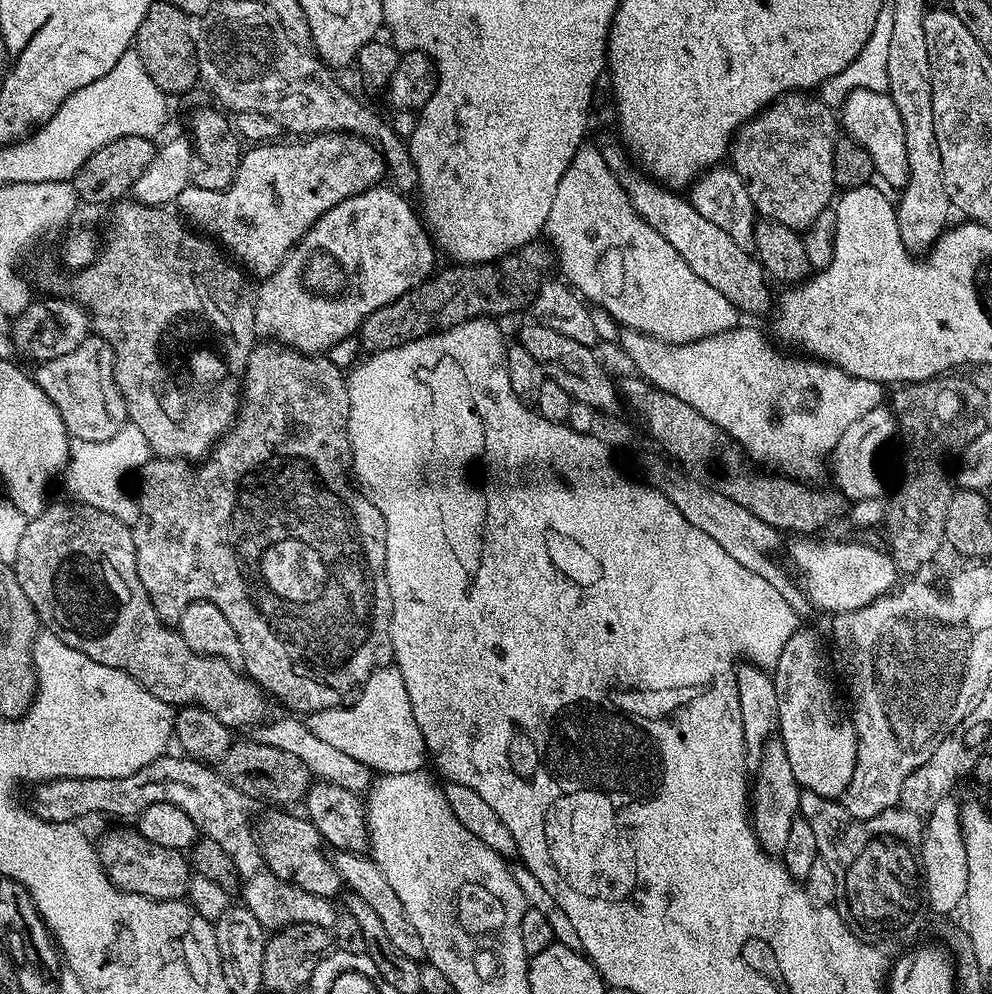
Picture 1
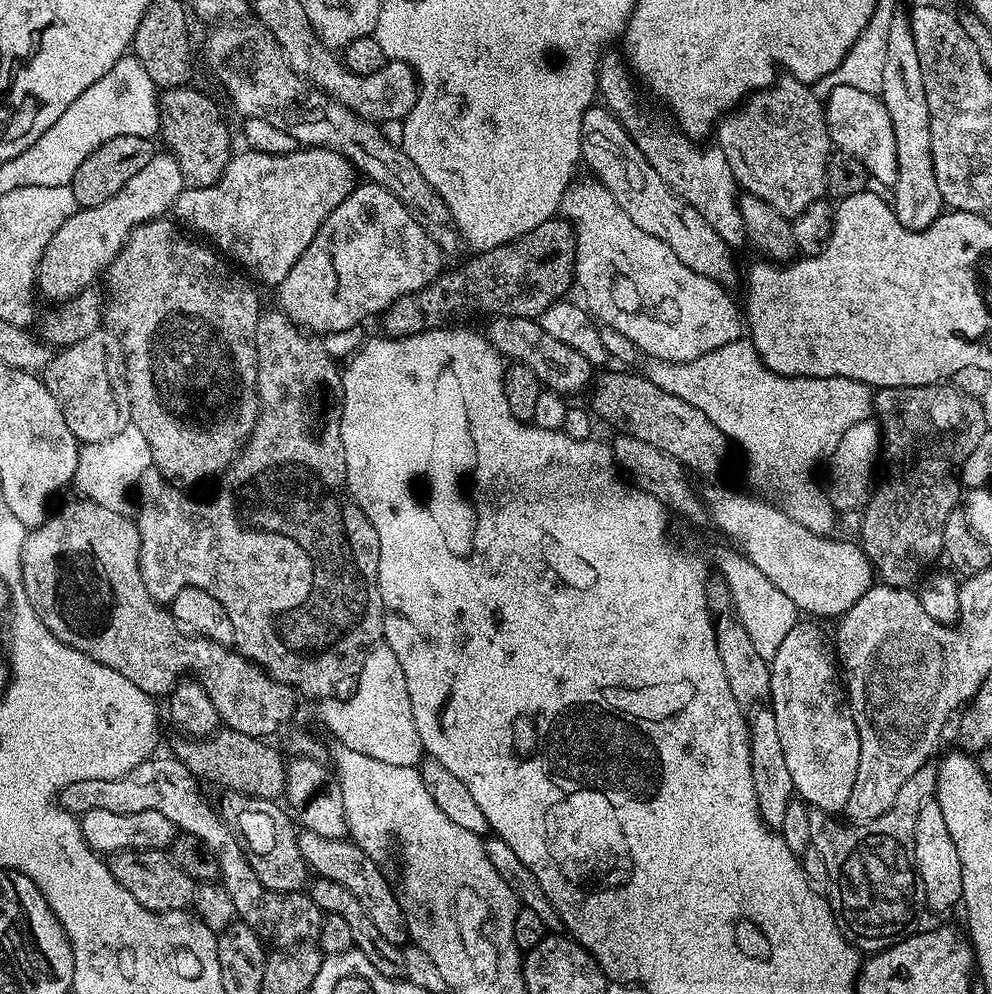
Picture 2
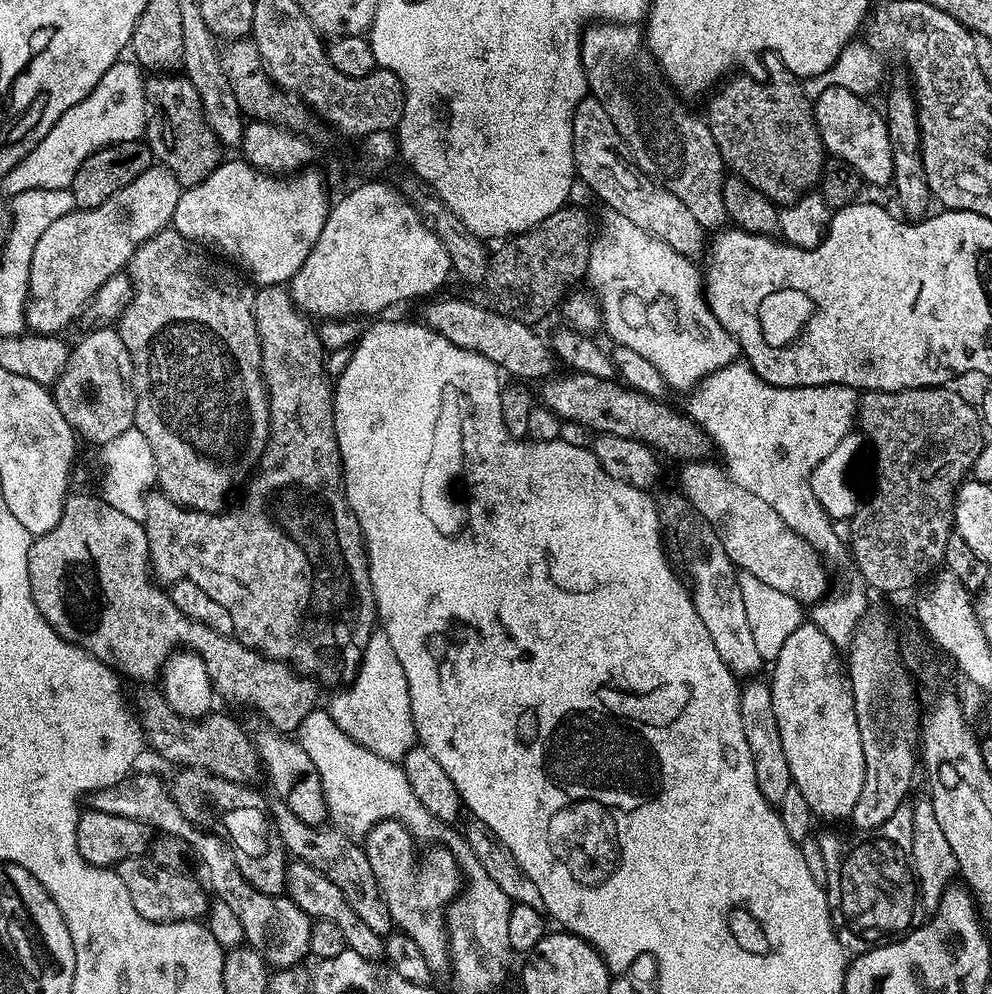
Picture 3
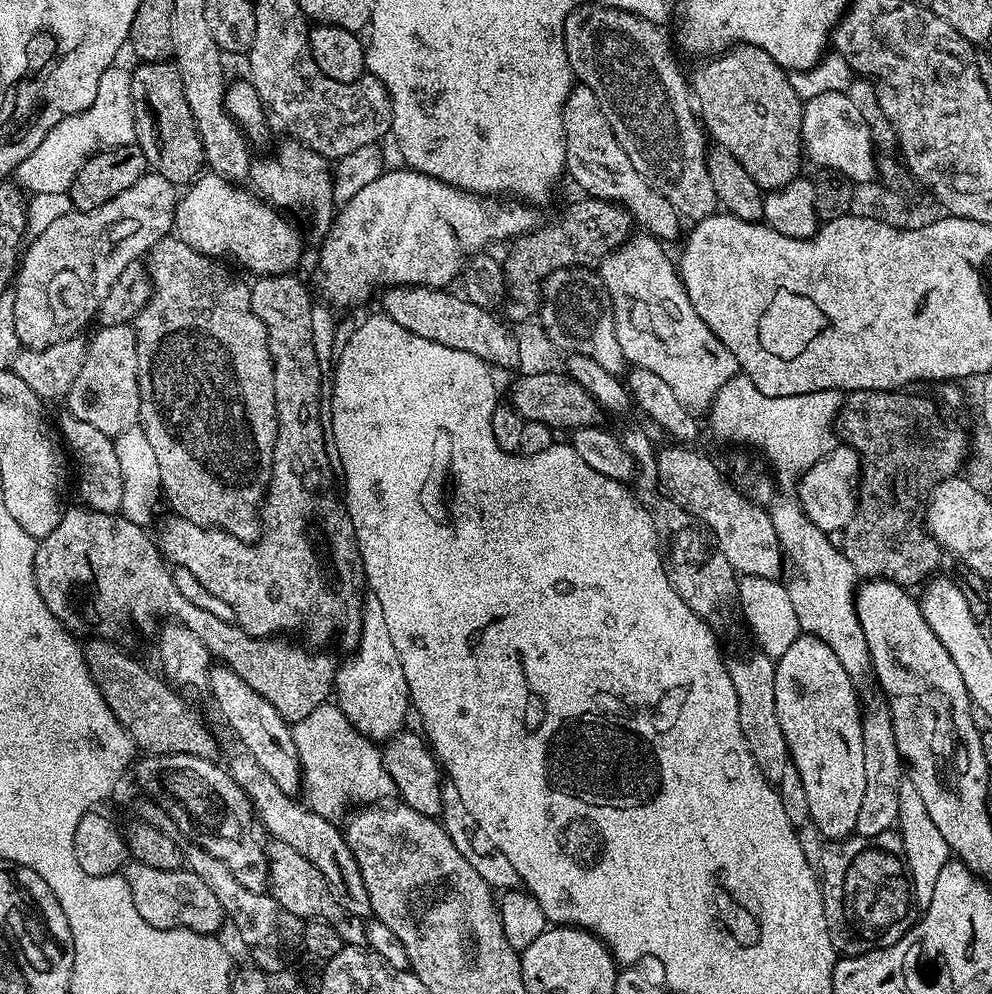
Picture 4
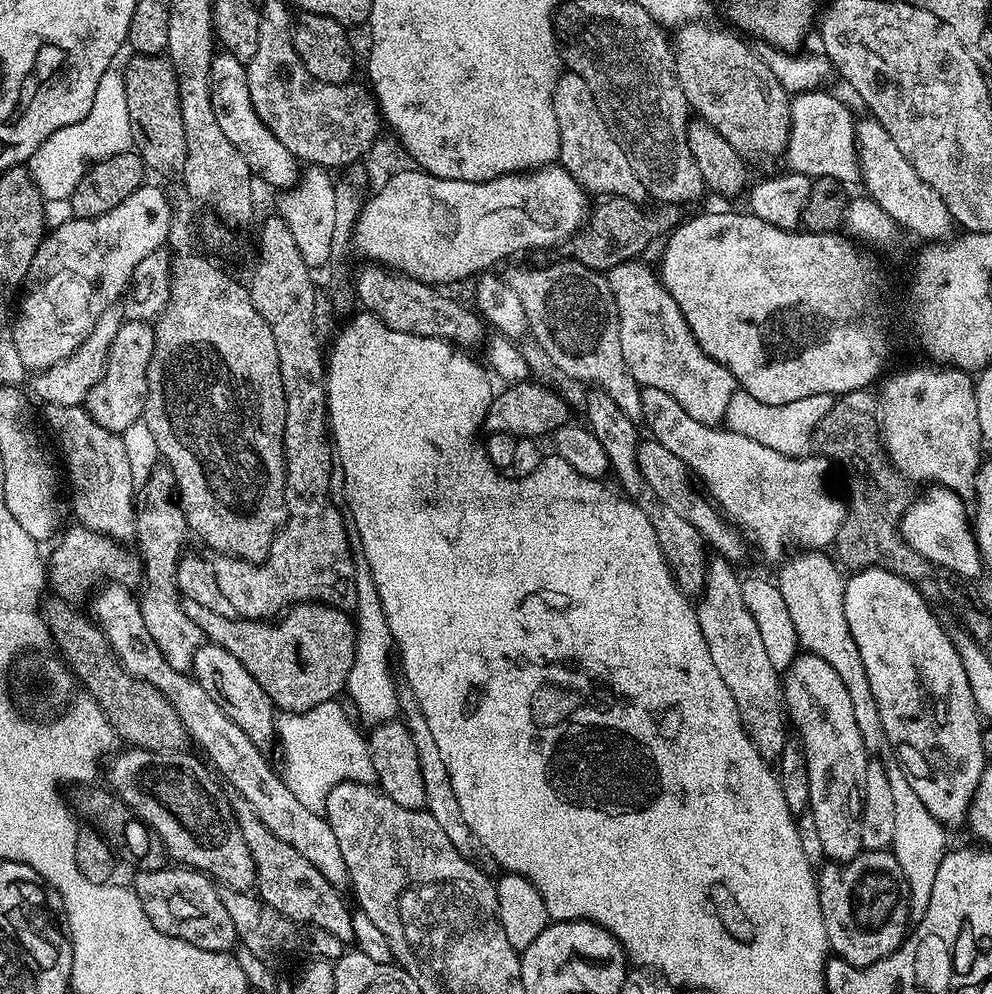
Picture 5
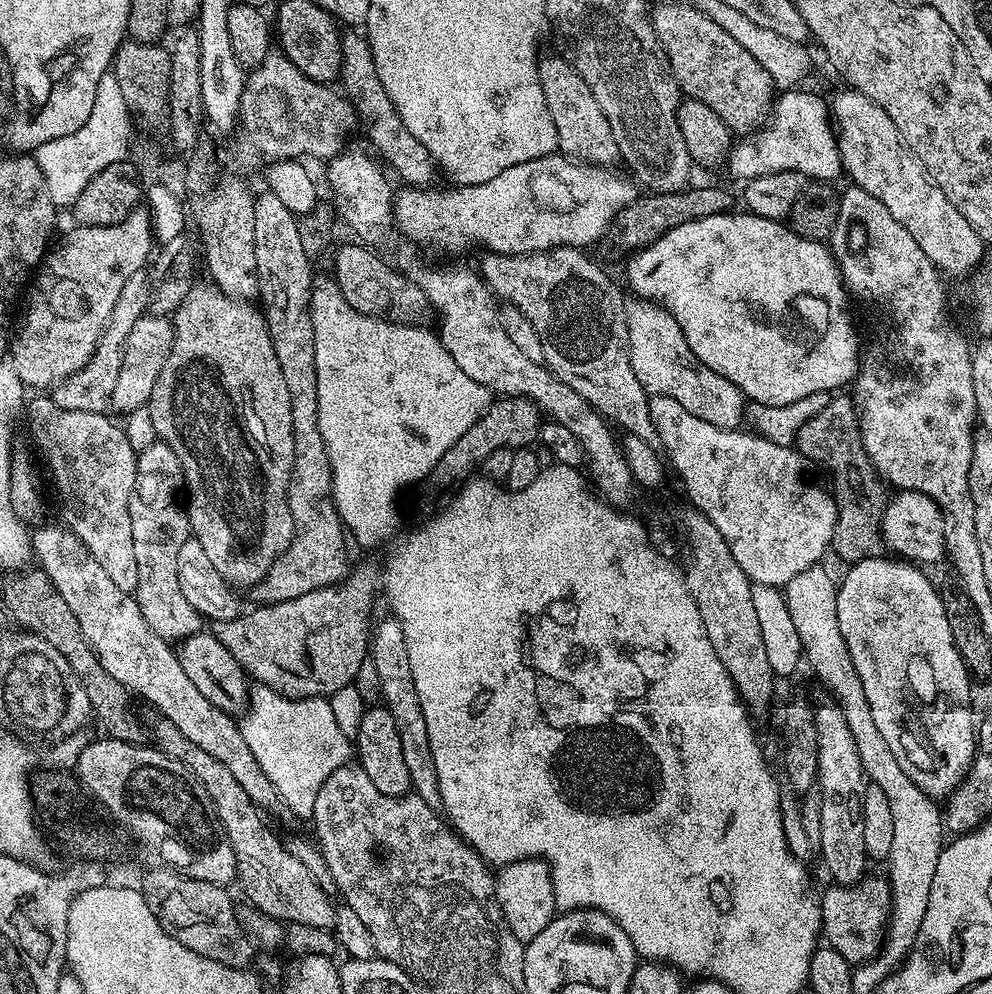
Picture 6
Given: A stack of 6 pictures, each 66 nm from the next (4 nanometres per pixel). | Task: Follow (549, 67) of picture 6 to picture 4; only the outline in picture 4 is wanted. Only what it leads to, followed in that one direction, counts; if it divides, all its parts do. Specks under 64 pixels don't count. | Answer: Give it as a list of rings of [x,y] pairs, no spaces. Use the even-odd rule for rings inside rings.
[[[577,83],[564,103],[564,137],[566,138],[566,162],[564,167],[567,175],[581,188],[581,193],[598,200],[609,200],[619,204],[632,215],[633,221],[640,224],[645,233],[656,237],[661,242],[669,242],[680,232],[682,217],[675,206],[630,162],[626,150],[614,138],[614,130],[610,130],[610,122],[606,122],[606,114],[602,114],[602,106],[598,106],[598,98],[594,98],[594,90],[585,84]]]

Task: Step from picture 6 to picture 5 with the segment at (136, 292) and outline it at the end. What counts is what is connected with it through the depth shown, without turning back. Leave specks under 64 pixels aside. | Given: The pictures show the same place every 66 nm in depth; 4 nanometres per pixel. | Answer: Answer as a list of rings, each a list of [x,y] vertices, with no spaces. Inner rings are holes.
[[[119,307],[107,308],[98,318],[94,330],[85,336],[82,346],[74,354],[70,354],[62,362],[49,368],[41,368],[35,373],[30,392],[37,401],[58,406],[80,406],[88,399],[88,392],[102,378],[104,367],[108,361],[108,351],[114,342],[114,334],[118,334],[122,323],[122,312]]]

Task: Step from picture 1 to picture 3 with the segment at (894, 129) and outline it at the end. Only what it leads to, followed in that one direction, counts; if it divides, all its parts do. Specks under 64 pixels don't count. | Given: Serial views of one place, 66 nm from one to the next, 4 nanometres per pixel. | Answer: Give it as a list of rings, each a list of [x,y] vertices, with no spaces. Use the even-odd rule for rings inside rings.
[[[845,88],[822,90],[822,94],[814,101],[816,128],[824,143],[824,151],[829,157],[846,162],[856,168],[863,183],[893,183],[892,177],[892,142],[888,133],[885,117],[875,112],[867,104],[865,97],[859,92],[851,92]]]

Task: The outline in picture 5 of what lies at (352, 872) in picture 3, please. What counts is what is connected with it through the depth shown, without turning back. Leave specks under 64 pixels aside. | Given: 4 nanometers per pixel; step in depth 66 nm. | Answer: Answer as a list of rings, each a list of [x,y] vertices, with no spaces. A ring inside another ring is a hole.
[[[108,582],[91,597],[91,615],[110,642],[112,653],[120,659],[120,664],[130,675],[150,682],[150,686],[154,686],[154,690],[162,693],[166,702],[174,706],[191,743],[196,743],[201,748],[199,751],[206,757],[207,763],[223,777],[226,784],[228,779],[227,787],[232,787],[239,799],[250,802],[250,810],[258,814],[258,818],[266,826],[266,830],[274,834],[274,838],[282,838],[282,842],[294,846],[294,850],[298,850],[298,854],[302,854],[306,862],[313,864],[323,874],[326,882],[337,886],[347,885],[346,862],[342,859],[342,852],[338,850],[338,840],[334,838],[334,830],[330,830],[327,819],[298,802],[284,784],[281,773],[268,765],[261,748],[254,746],[254,742],[246,738],[246,730],[242,730],[242,726],[234,723],[226,710],[222,710],[222,706],[210,699],[210,694],[202,690],[195,678],[189,673],[174,670],[170,662],[162,658],[158,642],[150,638],[150,630],[146,630],[146,622],[142,622],[139,599],[128,592],[131,591],[125,585]]]

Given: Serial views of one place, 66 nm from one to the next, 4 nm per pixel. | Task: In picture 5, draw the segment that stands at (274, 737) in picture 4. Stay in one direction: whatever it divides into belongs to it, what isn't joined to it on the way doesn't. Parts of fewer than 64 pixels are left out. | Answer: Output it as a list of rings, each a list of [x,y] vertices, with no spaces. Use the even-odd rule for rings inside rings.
[[[205,642],[194,654],[191,675],[202,686],[202,690],[210,694],[210,699],[222,706],[229,718],[242,726],[242,730],[246,730],[246,738],[250,738],[254,746],[264,750],[268,743],[273,743],[275,721],[272,699],[266,690],[262,690],[262,686],[258,686],[258,682],[254,682],[250,670],[246,670],[246,666],[242,666],[242,662],[230,654],[230,650]]]

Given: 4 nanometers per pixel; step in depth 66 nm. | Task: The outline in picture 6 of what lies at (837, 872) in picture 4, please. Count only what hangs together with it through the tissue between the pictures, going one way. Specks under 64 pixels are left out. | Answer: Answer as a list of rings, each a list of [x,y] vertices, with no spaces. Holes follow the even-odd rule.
[[[865,878],[857,884],[831,886],[819,897],[822,936],[827,947],[833,948],[850,966],[859,966],[879,956],[888,921],[892,915],[892,889],[887,879]]]

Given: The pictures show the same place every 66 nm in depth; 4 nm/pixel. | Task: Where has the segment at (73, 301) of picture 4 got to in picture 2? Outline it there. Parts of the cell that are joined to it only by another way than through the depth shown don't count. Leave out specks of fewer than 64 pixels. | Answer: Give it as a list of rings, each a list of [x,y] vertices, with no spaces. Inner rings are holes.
[[[167,150],[157,151],[154,158],[143,170],[138,170],[114,198],[102,202],[102,206],[80,208],[54,230],[50,242],[40,259],[38,273],[38,292],[48,300],[63,302],[77,296],[84,289],[93,287],[96,279],[116,259],[116,255],[124,249],[129,234],[139,224],[151,220],[159,220],[171,213],[176,207],[178,194],[184,191],[184,179],[178,162]]]

